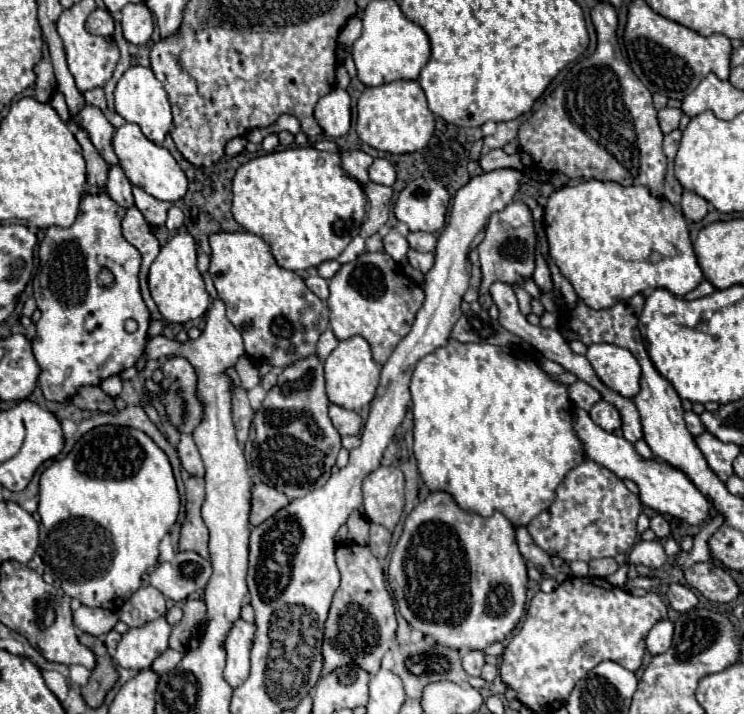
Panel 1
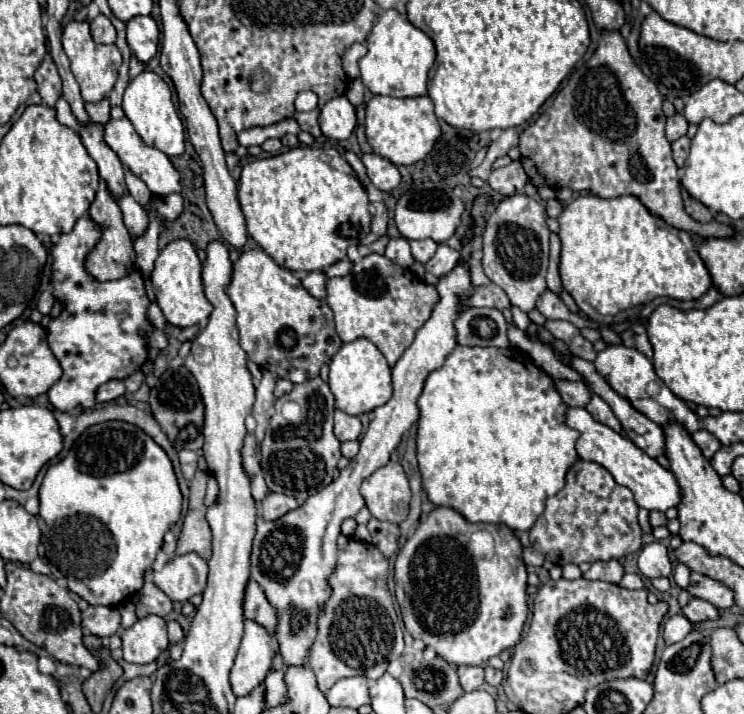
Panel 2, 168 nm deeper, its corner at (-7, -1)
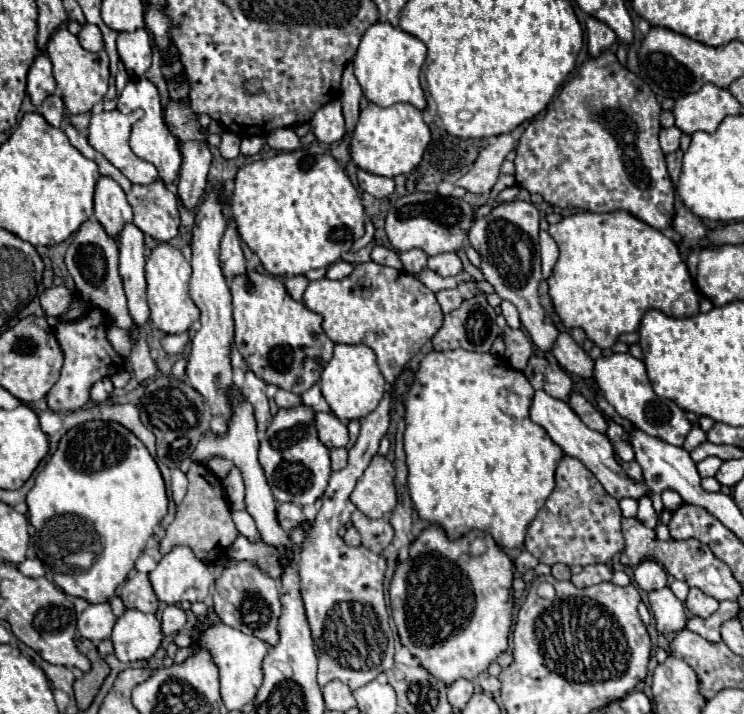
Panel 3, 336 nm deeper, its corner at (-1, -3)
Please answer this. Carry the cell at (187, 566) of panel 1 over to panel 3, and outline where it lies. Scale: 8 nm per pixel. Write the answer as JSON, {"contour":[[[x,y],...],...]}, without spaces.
{"contour":[[[175,546],[169,554],[163,556],[163,560],[157,564],[157,568],[149,574],[149,580],[151,580],[153,590],[159,600],[163,600],[167,604],[181,604],[183,600],[203,602],[209,596],[209,590],[217,576],[219,576],[217,568],[213,564],[207,564],[207,562],[201,562],[199,558],[195,558],[191,548]]]}

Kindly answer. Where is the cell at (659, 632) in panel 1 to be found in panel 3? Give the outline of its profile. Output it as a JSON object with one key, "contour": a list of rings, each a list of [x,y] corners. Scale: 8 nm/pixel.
{"contour":[[[669,586],[649,592],[649,602],[657,620],[659,634],[669,638],[671,634],[677,634],[685,628],[687,614],[685,614],[683,602],[677,600],[677,596],[671,592]]]}

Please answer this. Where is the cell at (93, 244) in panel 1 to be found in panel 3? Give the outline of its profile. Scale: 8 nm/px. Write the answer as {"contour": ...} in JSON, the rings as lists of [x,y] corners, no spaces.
{"contour":[[[93,306],[79,320],[59,322],[55,326],[55,338],[63,350],[65,360],[61,368],[61,378],[57,380],[55,388],[51,388],[51,392],[47,394],[47,406],[53,412],[67,414],[83,408],[89,402],[89,390],[97,380],[113,376],[125,368],[123,358],[113,350],[111,342],[107,340],[107,330],[111,324],[113,324],[111,316],[99,306]]]}

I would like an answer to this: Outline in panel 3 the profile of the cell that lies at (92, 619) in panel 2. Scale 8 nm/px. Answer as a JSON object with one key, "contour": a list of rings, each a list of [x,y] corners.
{"contour":[[[91,604],[77,618],[77,630],[83,638],[101,642],[111,636],[117,618],[111,612],[109,604]]]}

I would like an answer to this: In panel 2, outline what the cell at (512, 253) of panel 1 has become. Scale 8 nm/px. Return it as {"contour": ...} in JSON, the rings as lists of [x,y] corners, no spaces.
{"contour":[[[515,194],[503,198],[485,222],[483,238],[483,270],[491,282],[505,290],[511,304],[523,312],[535,310],[537,298],[547,290],[545,272],[549,262],[549,228],[545,224],[545,208],[541,202]]]}

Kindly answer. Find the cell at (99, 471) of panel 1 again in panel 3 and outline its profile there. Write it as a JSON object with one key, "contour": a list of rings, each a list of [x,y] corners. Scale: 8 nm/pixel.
{"contour":[[[99,420],[75,426],[61,438],[57,452],[35,478],[35,486],[27,494],[27,506],[29,522],[35,528],[37,556],[53,572],[53,582],[69,596],[99,604],[109,602],[135,568],[155,526],[167,514],[169,498],[161,470],[145,444],[119,422]]]}

